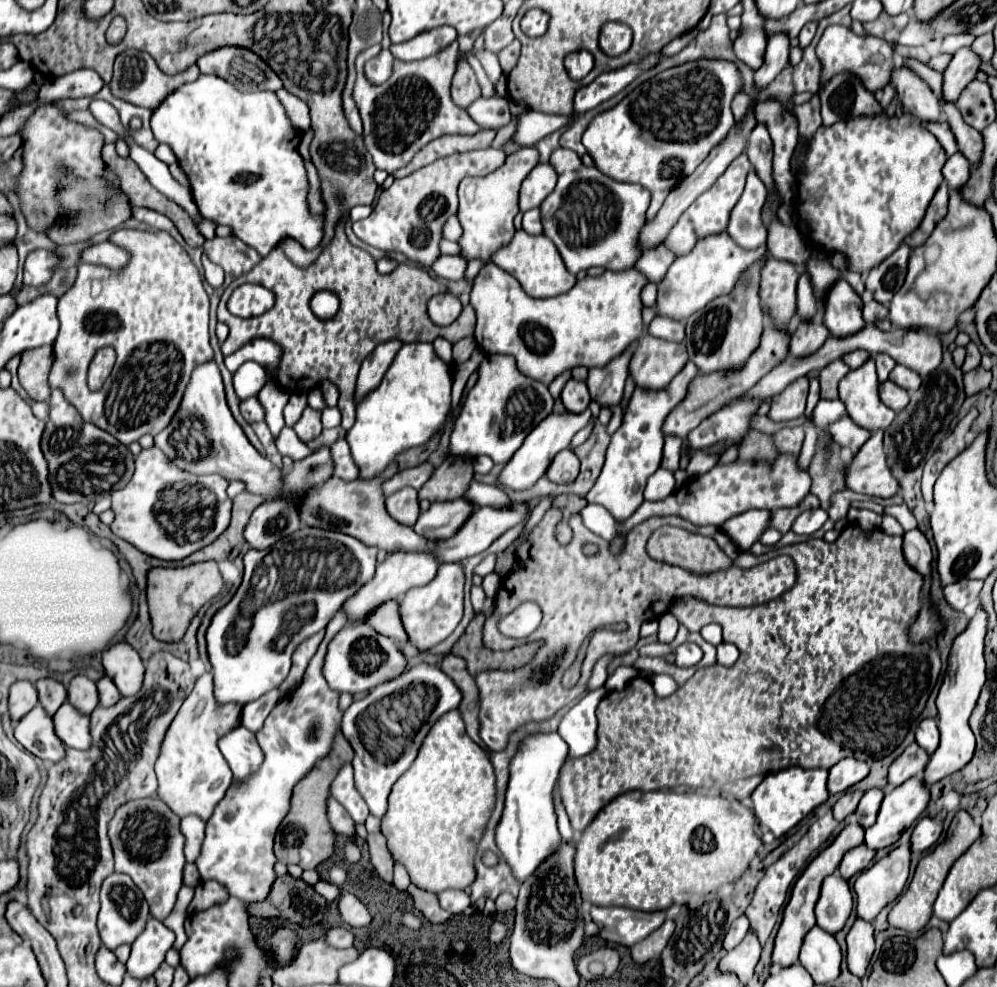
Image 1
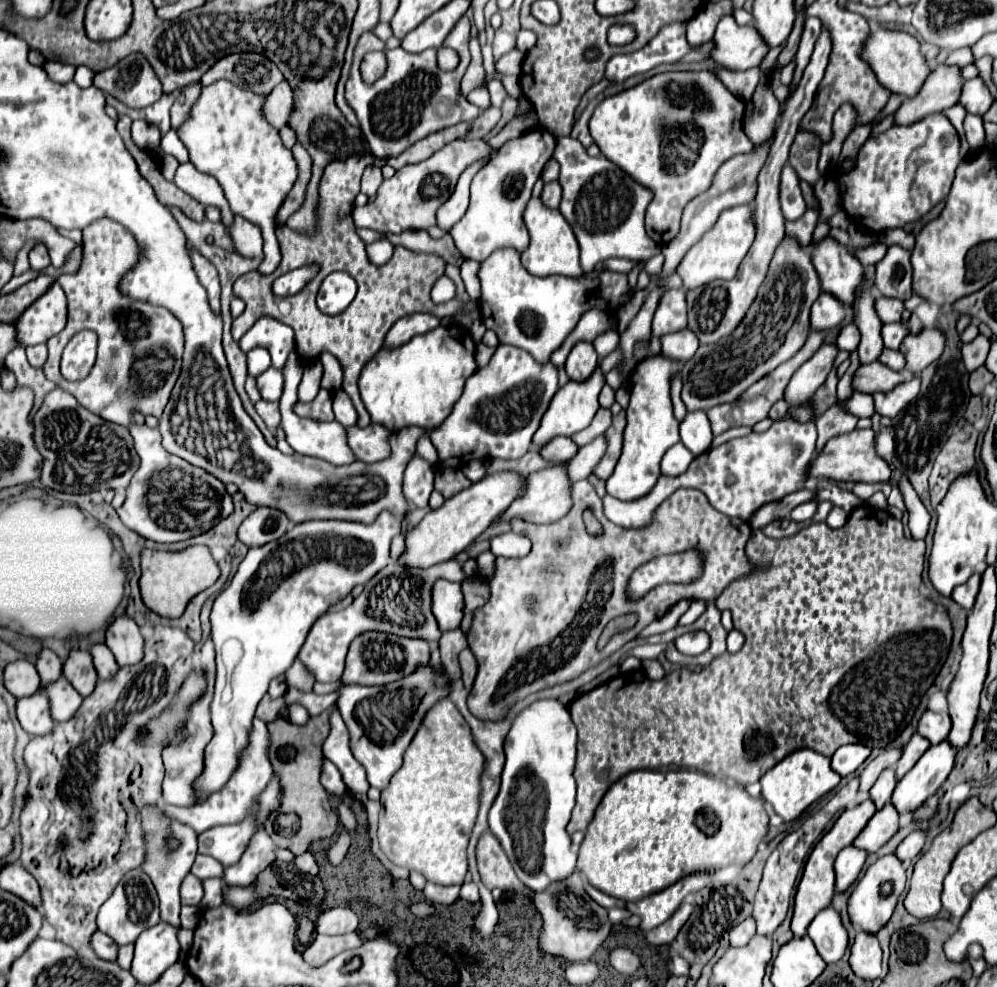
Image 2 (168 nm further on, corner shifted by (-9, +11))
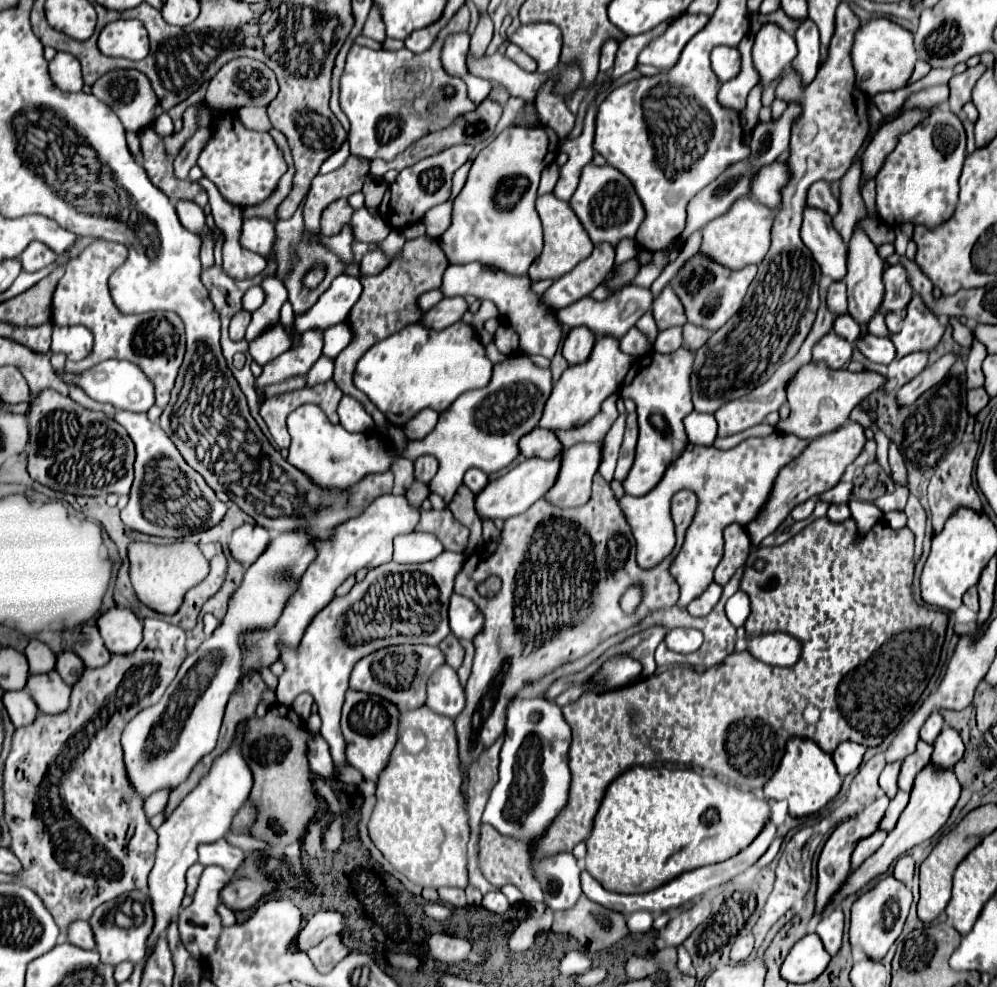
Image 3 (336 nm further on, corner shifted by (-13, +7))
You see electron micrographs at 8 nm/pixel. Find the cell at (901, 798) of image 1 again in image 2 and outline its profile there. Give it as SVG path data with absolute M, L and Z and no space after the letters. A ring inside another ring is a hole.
M946 741L940 745L932 745L920 761L910 769L910 773L898 781L890 803L900 815L912 815L920 809L946 781L948 773L954 765L956 749L952 749Z

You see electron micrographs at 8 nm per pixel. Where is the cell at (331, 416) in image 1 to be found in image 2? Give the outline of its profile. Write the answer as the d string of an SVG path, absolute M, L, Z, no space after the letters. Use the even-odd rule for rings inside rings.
M344 391L334 393L334 415L336 421L342 423L344 427L352 427L356 423L356 409L352 401L348 401L348 395Z

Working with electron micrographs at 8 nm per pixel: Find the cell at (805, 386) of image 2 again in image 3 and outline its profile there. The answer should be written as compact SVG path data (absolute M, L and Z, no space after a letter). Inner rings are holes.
M834 331L824 335L812 349L812 361L826 361L828 367L840 369L852 357L852 343L838 337Z

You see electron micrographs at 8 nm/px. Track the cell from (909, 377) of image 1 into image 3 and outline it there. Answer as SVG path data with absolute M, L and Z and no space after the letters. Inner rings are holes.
M862 333L854 341L854 347L872 363L890 365L896 355L896 349L894 349L892 341L888 341L888 337L876 337L872 333Z

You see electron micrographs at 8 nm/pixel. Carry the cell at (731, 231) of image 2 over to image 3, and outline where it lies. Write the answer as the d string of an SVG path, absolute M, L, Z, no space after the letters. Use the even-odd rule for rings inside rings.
M740 197L724 215L712 219L704 227L702 253L708 253L708 257L716 257L716 261L720 261L720 265L728 265L728 269L742 269L750 263L758 265L770 249L772 221L774 211L768 205L762 205L752 197Z

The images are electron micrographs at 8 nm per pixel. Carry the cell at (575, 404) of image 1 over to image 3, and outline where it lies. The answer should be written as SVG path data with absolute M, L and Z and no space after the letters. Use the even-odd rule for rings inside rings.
M574 327L570 329L570 333L564 339L564 347L562 347L562 355L570 365L576 363L584 363L588 359L588 353L592 351L594 345L594 333L586 327Z

